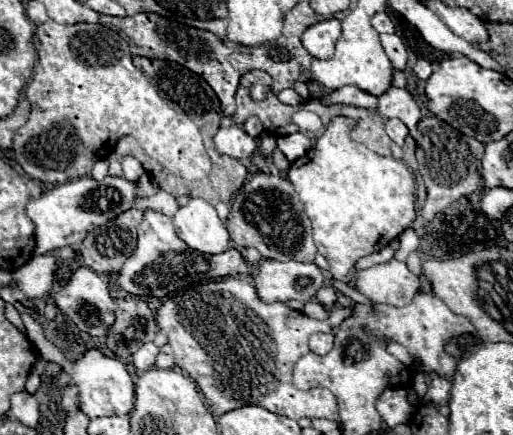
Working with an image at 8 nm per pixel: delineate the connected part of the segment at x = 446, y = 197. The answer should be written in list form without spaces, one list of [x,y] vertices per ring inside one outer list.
[[[432,114],[424,116],[418,122],[414,140],[424,150],[424,158],[420,166],[420,173],[426,186],[426,202],[424,208],[420,210],[420,216],[424,220],[432,220],[434,214],[442,212],[454,200],[458,200],[460,196],[468,196],[482,186],[482,174],[480,174],[480,160],[484,156],[482,142],[460,134],[458,130],[454,130],[452,126],[448,126],[446,122],[438,120]]]

